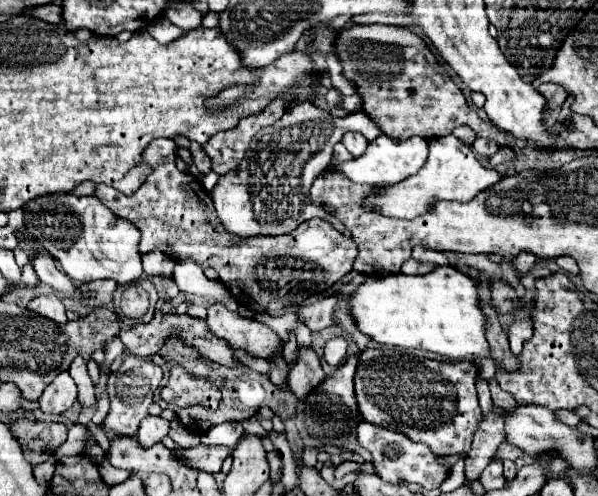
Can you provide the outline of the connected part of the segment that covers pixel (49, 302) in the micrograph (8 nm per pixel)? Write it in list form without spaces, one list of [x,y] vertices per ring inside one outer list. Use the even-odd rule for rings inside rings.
[[[54,295],[48,297],[36,297],[28,303],[28,309],[46,317],[46,319],[54,319],[58,323],[66,323],[66,309],[62,305],[62,301]]]

